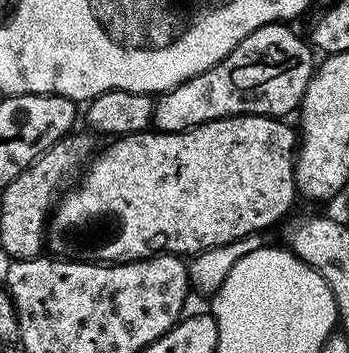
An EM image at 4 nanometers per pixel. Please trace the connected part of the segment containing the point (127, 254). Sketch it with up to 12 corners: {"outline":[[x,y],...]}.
{"outline":[[295,125],[114,138],[53,205],[79,262],[200,252],[294,204]]}

